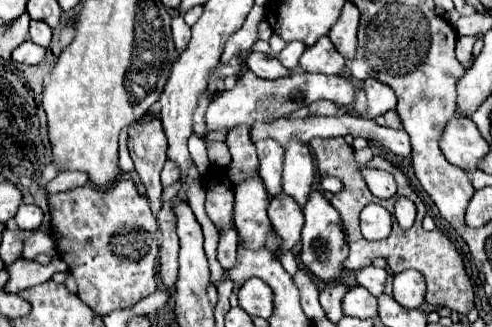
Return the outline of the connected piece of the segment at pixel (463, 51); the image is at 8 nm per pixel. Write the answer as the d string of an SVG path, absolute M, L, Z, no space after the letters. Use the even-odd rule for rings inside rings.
M460 37L458 43L456 43L456 59L466 67L470 69L472 63L474 63L474 57L472 57L472 45L474 45L476 37Z

